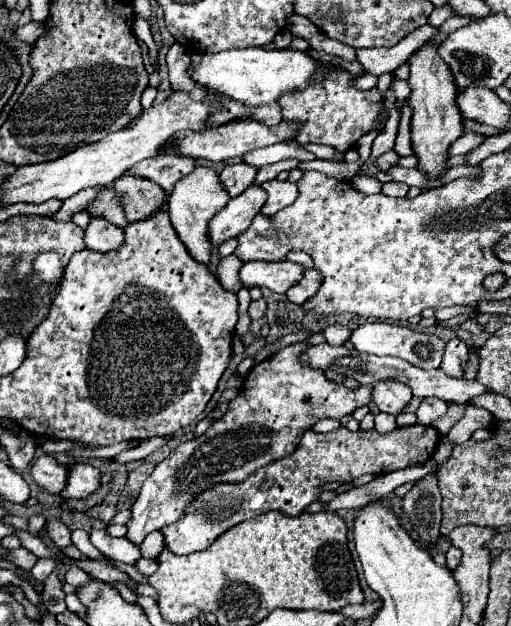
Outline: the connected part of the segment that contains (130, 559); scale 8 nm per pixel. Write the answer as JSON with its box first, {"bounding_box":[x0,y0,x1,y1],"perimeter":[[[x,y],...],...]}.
{"bounding_box":[90,530,140,564],"perimeter":[[[92,530],[90,532],[90,542],[108,558],[124,562],[124,564],[134,564],[140,558],[140,548],[130,542],[128,538],[114,538],[106,530]]]}

